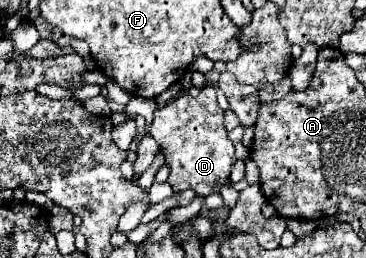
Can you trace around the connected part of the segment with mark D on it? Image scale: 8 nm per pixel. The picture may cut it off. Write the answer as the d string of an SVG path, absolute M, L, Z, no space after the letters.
M206 85L198 97L182 93L166 107L156 109L150 135L166 155L166 165L170 167L168 183L174 191L192 189L198 197L208 197L228 183L236 153L224 127L224 111L216 103L216 87Z

